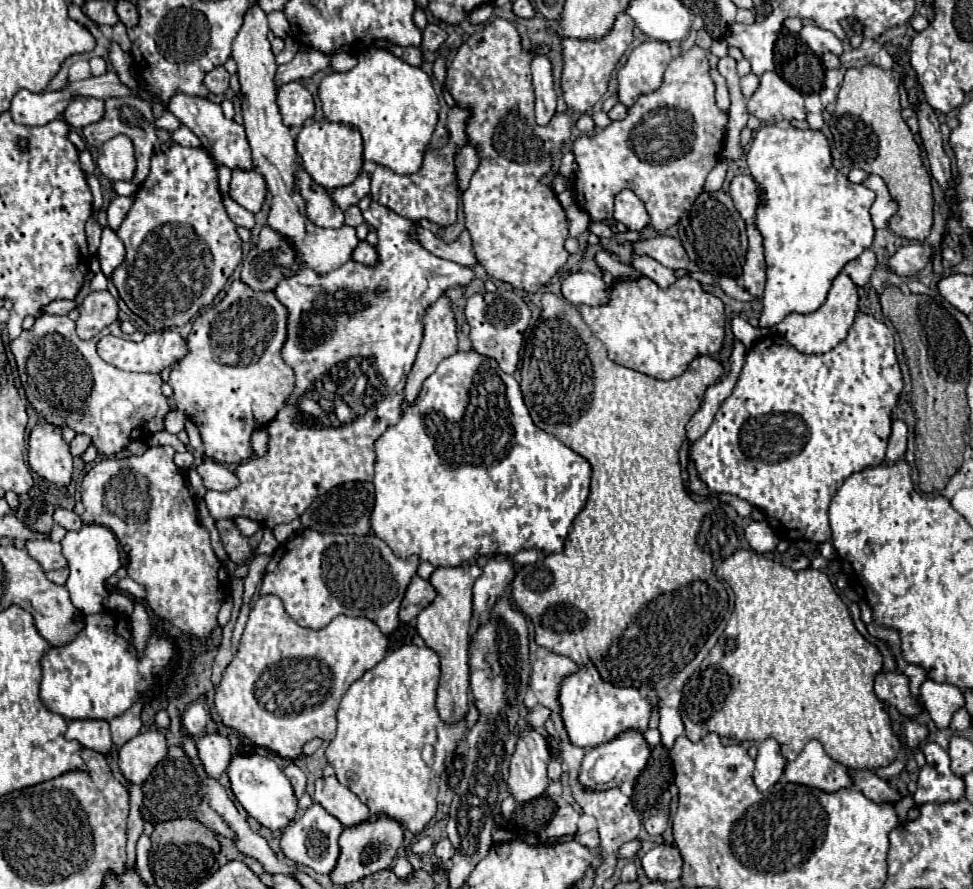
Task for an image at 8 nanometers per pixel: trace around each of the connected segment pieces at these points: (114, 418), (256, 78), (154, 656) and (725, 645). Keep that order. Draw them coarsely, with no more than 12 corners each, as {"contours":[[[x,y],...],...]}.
{"contours":[[[68,316],[10,346],[26,398],[104,456],[164,428],[160,374],[114,368]],[[266,14],[232,42],[268,226],[324,276],[352,258],[352,226],[318,228],[296,190],[300,156],[276,104]],[[80,614],[42,658],[40,700],[66,720],[114,720],[162,676],[174,644]],[[722,562],[734,612],[686,736],[814,738],[850,770],[902,744],[880,650],[823,571]]]}

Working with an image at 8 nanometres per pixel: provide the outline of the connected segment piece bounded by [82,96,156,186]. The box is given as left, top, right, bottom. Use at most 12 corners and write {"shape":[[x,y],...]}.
{"shape":[[106,98],[102,122],[82,130],[88,146],[116,134],[134,142],[138,170],[148,176],[156,144],[154,112],[146,100]]}

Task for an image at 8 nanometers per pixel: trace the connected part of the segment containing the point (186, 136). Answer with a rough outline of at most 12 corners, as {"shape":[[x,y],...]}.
{"shape":[[186,126],[174,130],[172,140],[180,146],[200,146]]}

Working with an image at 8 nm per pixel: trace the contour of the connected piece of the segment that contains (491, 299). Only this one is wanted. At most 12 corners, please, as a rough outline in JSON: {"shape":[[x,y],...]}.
{"shape":[[510,290],[474,294],[472,350],[514,374],[530,310]]}

